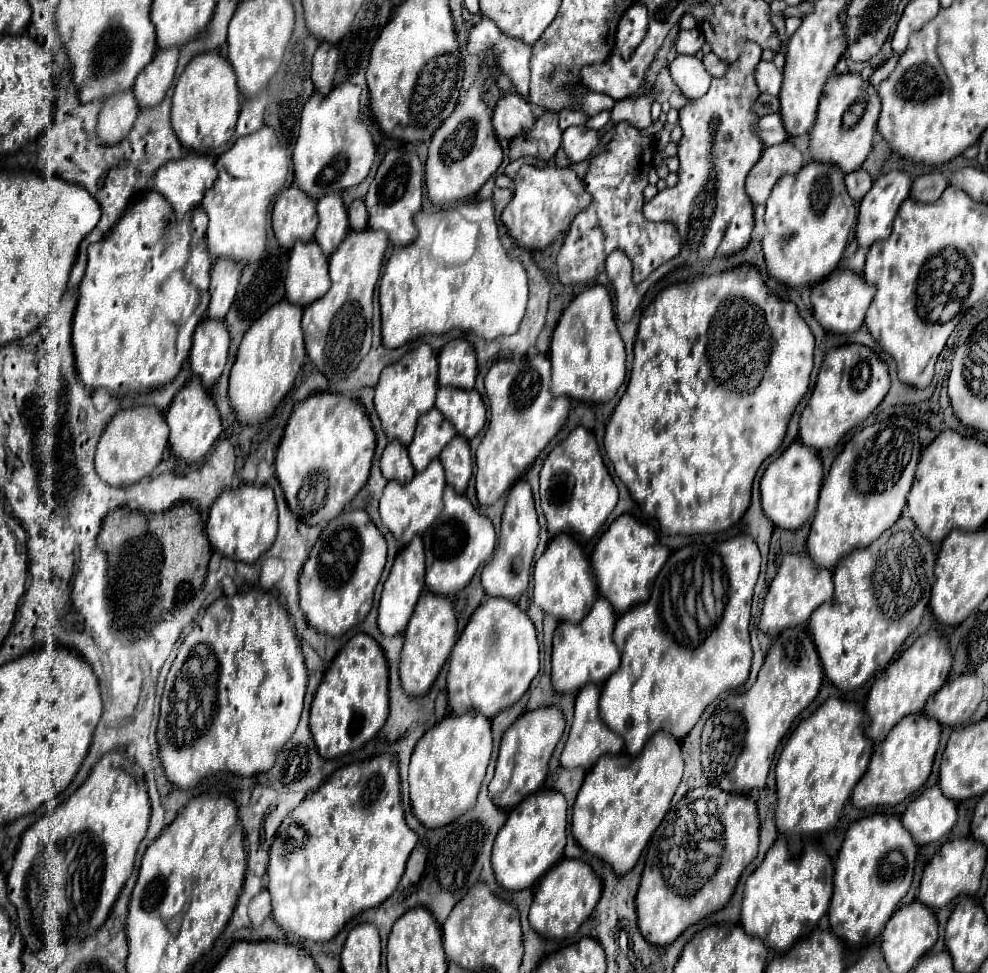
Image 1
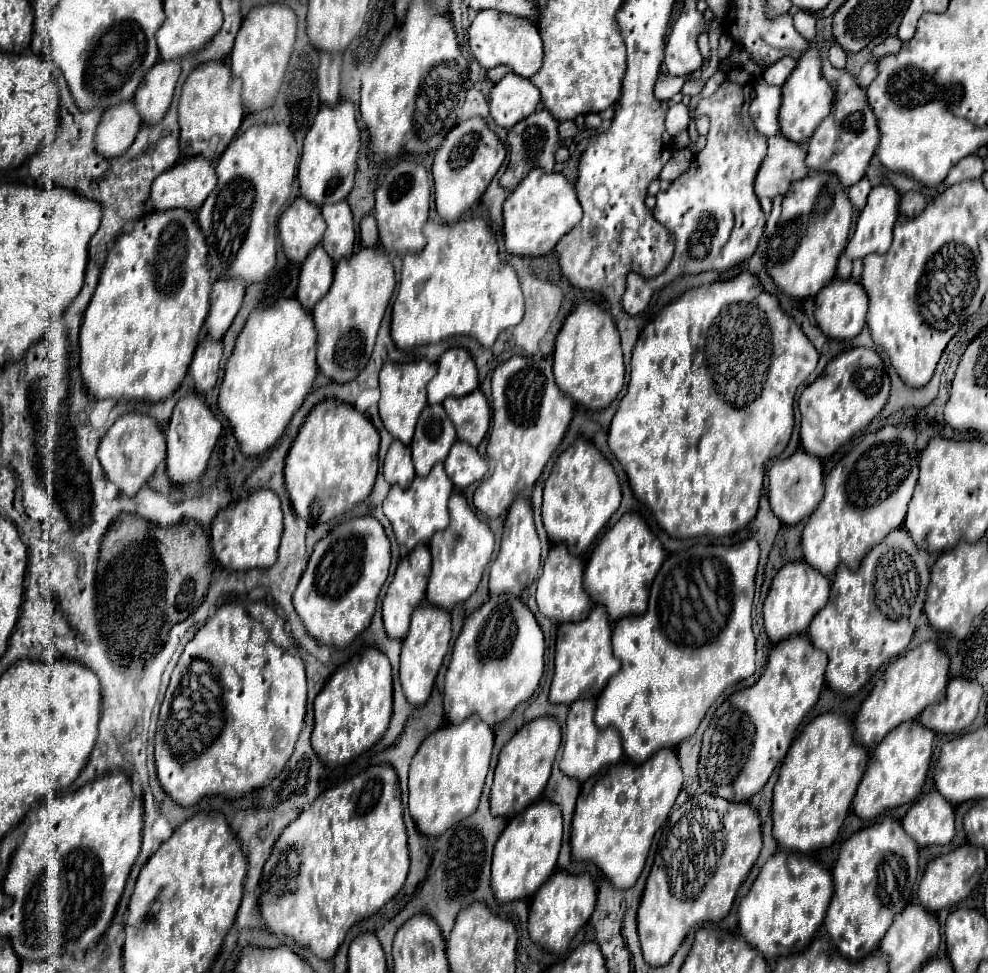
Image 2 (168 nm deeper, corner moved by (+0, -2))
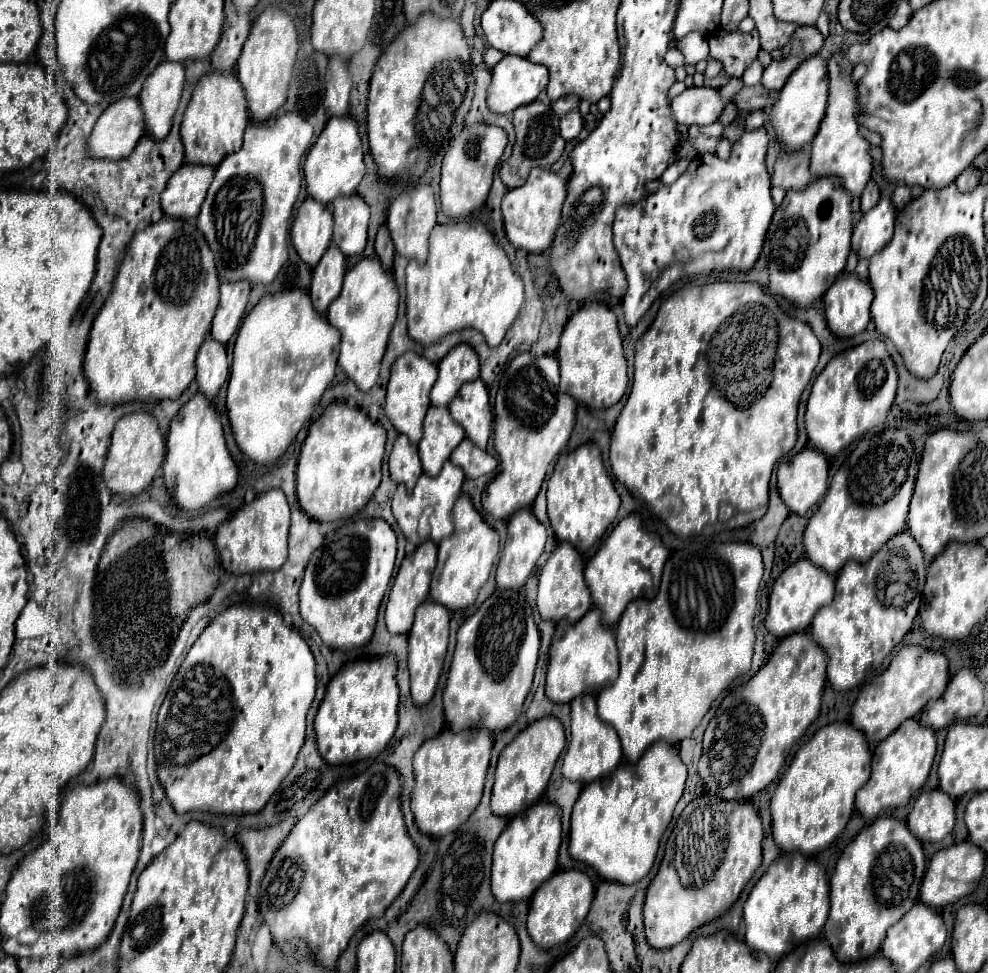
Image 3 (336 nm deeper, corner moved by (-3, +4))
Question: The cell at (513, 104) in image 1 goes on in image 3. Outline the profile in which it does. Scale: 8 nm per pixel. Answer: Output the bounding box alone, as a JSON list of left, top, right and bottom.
[488,55,548,113]

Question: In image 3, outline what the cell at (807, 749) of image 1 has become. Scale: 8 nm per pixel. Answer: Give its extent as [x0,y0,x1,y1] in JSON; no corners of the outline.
[770,723,870,855]

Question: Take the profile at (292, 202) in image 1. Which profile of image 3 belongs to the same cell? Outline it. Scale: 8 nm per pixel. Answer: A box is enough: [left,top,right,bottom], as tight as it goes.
[290,197,332,265]

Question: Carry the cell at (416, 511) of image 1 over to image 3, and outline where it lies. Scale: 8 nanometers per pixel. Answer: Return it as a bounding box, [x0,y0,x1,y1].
[392,461,464,545]

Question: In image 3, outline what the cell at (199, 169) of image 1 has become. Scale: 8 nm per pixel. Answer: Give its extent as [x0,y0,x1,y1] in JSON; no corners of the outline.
[162,163,214,217]

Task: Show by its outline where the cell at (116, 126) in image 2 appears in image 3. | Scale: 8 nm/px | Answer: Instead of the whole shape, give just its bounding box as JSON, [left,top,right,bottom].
[88,99,144,159]

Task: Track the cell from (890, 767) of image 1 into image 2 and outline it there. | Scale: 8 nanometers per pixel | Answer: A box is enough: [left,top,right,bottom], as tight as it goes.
[853,721,935,819]

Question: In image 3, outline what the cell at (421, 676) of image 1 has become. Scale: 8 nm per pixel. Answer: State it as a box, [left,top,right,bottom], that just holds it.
[408,601,450,705]

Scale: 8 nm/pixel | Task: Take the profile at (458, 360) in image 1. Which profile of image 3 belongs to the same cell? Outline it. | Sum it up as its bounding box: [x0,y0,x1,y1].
[430,345,480,405]

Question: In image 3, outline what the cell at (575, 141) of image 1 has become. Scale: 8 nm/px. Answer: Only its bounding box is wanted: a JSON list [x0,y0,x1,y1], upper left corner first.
[552,95,580,117]

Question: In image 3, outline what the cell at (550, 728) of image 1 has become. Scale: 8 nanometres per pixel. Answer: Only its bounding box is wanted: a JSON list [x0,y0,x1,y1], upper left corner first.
[492,717,566,815]

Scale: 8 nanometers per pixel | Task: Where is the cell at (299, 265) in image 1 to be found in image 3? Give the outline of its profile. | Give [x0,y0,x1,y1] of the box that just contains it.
[310,243,346,315]

